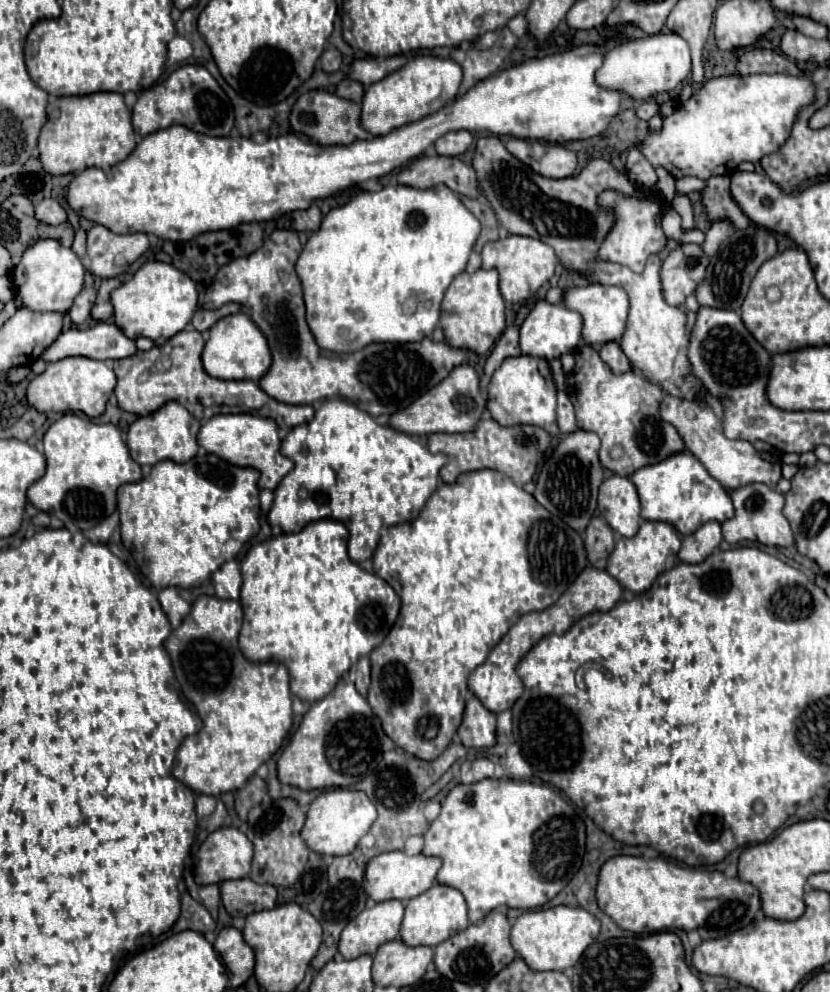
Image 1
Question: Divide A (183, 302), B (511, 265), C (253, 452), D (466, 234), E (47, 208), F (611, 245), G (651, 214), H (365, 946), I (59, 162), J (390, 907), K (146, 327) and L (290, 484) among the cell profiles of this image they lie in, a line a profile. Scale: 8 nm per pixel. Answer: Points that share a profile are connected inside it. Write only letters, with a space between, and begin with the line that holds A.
A K
B
C
D
E
F G
H J
I
L

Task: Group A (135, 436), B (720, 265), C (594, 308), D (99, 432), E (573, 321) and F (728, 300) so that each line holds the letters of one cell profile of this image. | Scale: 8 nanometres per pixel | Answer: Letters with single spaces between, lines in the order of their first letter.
A
B F
C
D
E

